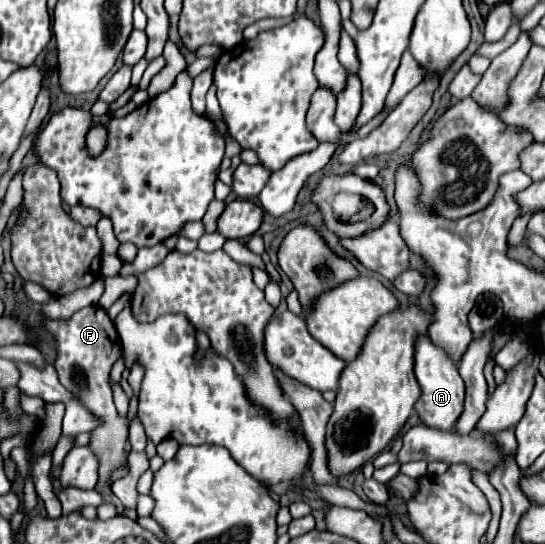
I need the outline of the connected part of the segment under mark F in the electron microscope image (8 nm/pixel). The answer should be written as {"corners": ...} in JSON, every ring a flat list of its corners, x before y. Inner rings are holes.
{"corners":[[87,306,75,312,69,320,45,320,43,328,51,336,55,350,55,370,59,382,99,420,99,426,89,432,89,448,99,460,99,482,95,490,105,502,113,502,111,474,127,464,125,446,129,442,129,420,121,416,113,404,109,372,121,354,121,340,117,336,115,324,109,320,101,306]]}

